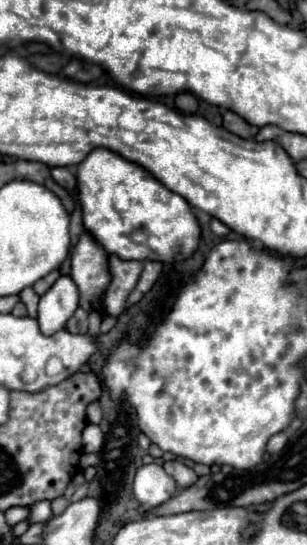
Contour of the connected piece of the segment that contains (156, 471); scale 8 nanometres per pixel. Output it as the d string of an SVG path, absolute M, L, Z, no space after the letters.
M150 463L138 467L134 479L134 497L142 505L158 507L166 503L176 491L178 491L176 481L162 469L162 465Z

